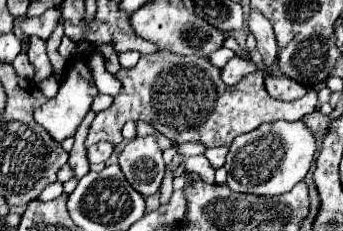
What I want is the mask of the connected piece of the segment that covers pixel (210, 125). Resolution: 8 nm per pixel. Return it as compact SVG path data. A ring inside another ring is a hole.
M166 52L140 56L134 68L118 70L116 78L120 78L122 90L110 108L96 114L84 146L90 148L100 140L120 144L120 130L130 120L144 120L152 124L158 132L176 144L202 142L206 146L230 146L236 136L252 132L260 124L276 120L296 122L318 108L316 90L308 90L304 98L294 102L272 98L264 88L262 70L244 76L232 88L222 82L220 74L222 68L212 66L208 58L176 56Z

